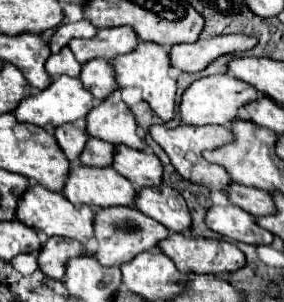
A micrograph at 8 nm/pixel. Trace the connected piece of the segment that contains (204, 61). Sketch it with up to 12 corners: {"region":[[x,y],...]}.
{"region":[[244,34],[198,38],[170,46],[170,64],[182,72],[204,70],[214,58],[248,50]]}

